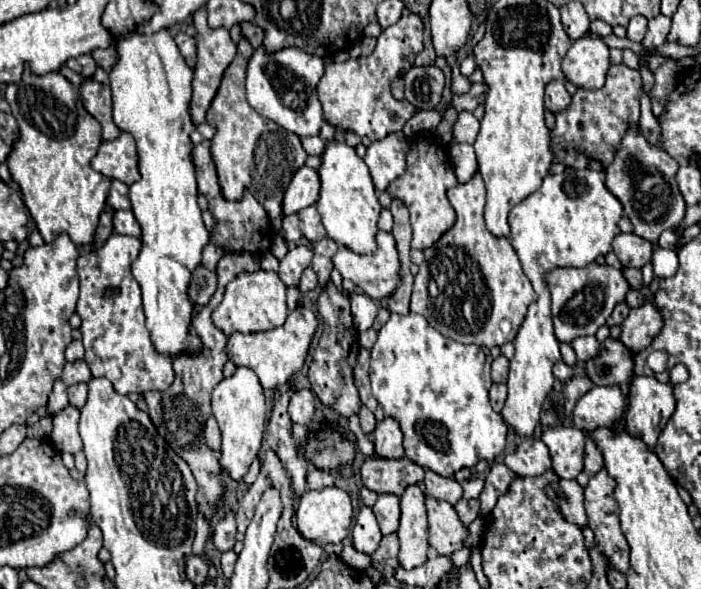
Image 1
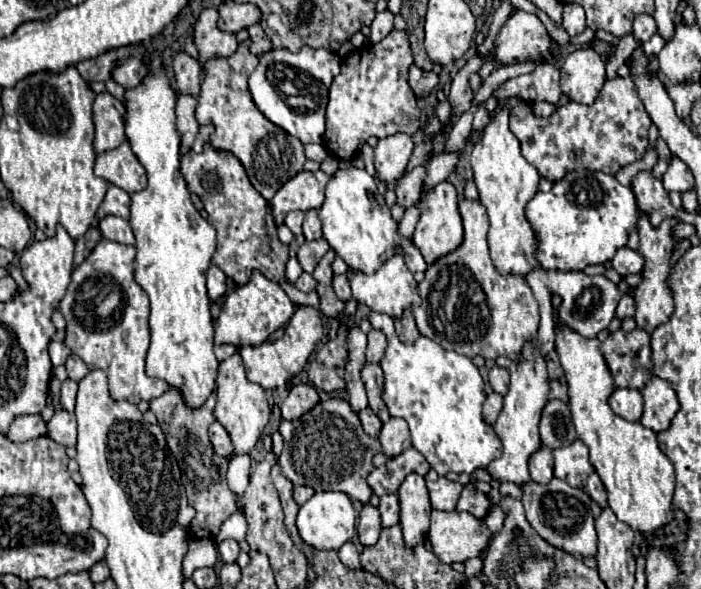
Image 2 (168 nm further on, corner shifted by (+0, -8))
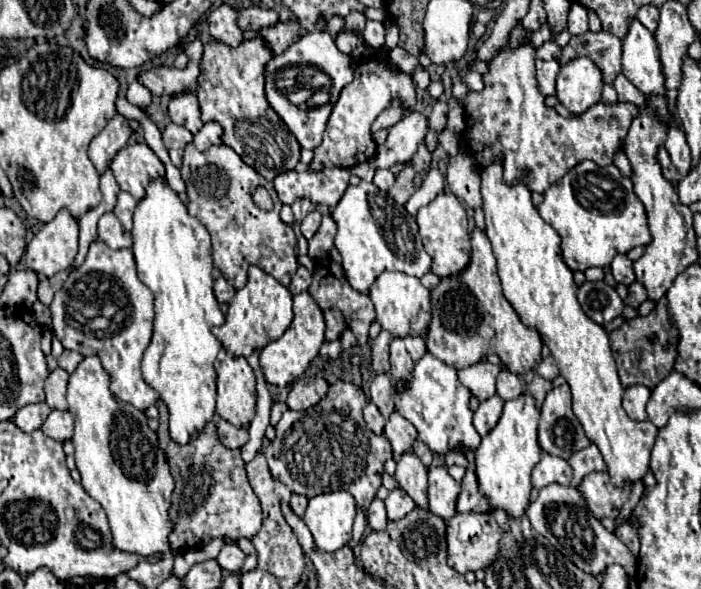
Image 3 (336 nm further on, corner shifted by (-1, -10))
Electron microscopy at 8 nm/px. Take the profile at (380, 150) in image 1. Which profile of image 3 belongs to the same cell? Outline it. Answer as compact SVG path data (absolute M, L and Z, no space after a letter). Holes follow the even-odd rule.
M410 110L400 122L388 130L388 138L376 150L374 166L390 168L396 162L410 162L418 150L418 144L428 132L428 120L422 112Z

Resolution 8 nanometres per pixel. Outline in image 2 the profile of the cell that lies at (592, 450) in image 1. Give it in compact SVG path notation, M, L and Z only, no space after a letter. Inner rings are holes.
M595 472L589 474L587 484L585 484L585 492L587 492L601 508L607 506L607 492L605 492L605 486L603 486L603 482L599 480L599 476L597 476Z

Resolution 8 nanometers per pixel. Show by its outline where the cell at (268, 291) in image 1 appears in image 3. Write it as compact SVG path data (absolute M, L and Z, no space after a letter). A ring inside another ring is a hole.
M250 266L248 282L240 288L230 302L226 324L216 328L214 334L224 344L230 356L248 358L254 350L264 348L268 342L278 340L292 322L292 294L286 286L282 286L274 276L260 270L258 266Z

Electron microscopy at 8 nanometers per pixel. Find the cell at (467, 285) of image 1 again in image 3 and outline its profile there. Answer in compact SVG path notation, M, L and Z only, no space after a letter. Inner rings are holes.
M474 228L472 232L472 258L468 268L456 278L452 276L440 280L440 284L432 290L432 304L434 310L426 346L444 364L460 370L480 362L482 356L498 354L508 370L518 376L532 372L540 364L542 340L538 332L520 322L512 304L504 298L492 246L482 230Z

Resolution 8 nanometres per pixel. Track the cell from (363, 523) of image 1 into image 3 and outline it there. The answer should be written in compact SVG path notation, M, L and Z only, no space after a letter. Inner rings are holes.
M374 498L372 504L368 506L366 510L366 518L368 518L368 524L372 530L384 530L386 524L388 524L388 518L386 518L386 508L384 508L384 502L380 498Z

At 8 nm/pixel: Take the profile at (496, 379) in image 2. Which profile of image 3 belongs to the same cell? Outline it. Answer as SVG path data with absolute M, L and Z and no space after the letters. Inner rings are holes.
M500 370L498 378L496 378L496 394L502 400L512 400L518 398L524 392L524 382L520 380L520 376L516 376L510 370Z

